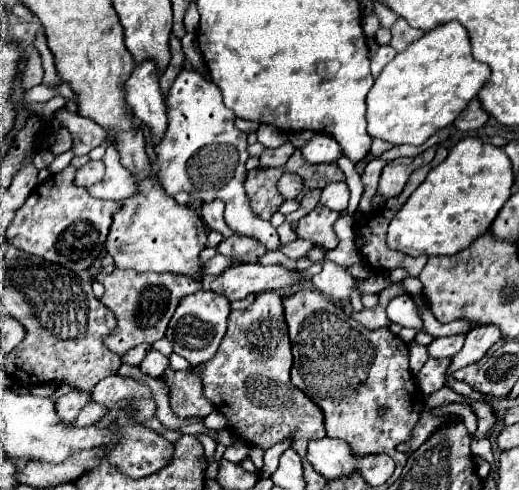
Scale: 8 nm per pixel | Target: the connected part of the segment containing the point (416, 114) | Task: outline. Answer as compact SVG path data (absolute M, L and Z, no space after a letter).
M458 21L444 23L398 53L378 75L366 97L368 135L394 145L422 145L436 131L454 123L490 77L490 67L472 57L468 31Z

